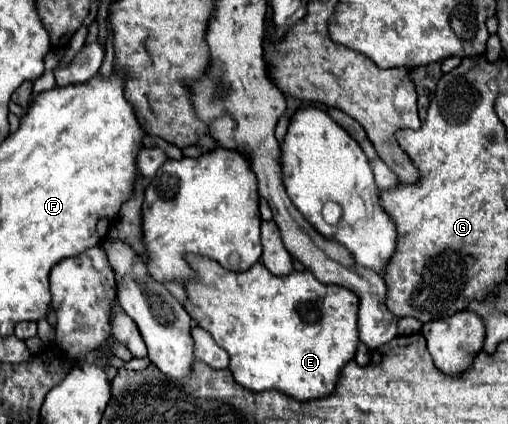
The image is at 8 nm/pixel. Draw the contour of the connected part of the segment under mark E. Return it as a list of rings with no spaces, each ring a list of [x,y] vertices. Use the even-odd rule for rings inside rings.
[[[185,255],[185,261],[197,277],[195,281],[185,283],[187,301],[183,307],[199,323],[199,327],[211,333],[215,343],[229,353],[229,371],[239,385],[251,391],[277,389],[299,401],[325,397],[335,389],[341,367],[355,357],[359,343],[359,297],[355,297],[355,293],[339,285],[319,283],[309,271],[275,277],[261,263],[255,263],[247,271],[233,273],[207,257]]]

